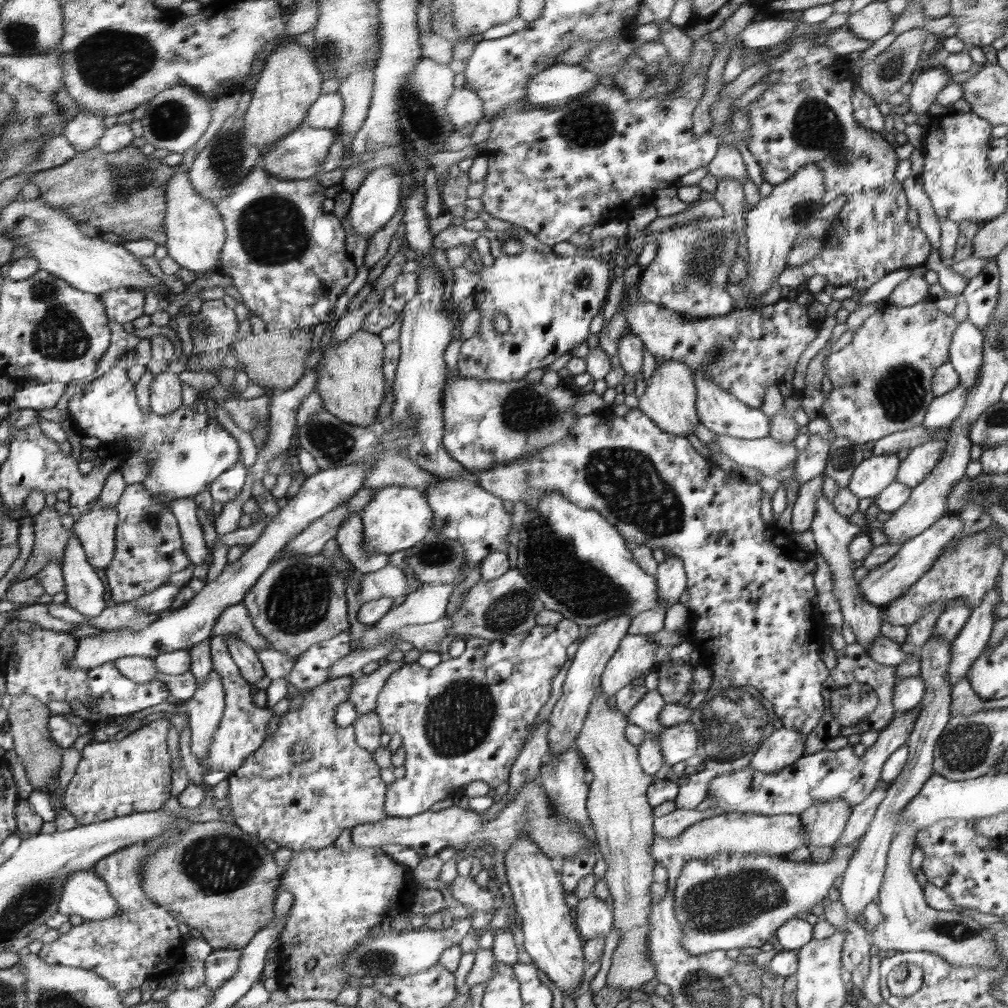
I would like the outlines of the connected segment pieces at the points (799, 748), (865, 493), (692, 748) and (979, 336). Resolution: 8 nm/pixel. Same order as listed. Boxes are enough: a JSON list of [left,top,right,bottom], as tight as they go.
[[749,727,807,774],[848,454,901,499],[653,722,699,768],[949,319,984,391]]

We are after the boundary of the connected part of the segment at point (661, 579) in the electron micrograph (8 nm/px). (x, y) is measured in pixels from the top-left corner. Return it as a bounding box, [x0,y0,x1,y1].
[655,557,687,609]

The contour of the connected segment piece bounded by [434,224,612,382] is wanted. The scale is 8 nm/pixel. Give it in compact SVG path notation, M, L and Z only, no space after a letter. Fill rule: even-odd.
M450 225L450 227L446 228L446 230L442 230L442 232L438 232L436 236L434 236L434 248L441 248L446 251L449 248L457 247L460 245L466 245L470 248L470 252L472 252L472 261L476 264L478 271L481 274L481 283L480 286L475 289L473 293L475 299L475 308L480 312L481 315L481 324L479 330L477 331L476 338L467 339L463 341L463 344L460 348L460 353L458 355L458 370L460 376L465 377L474 377L474 379L480 380L488 380L488 381L500 381L500 382L510 382L518 379L524 379L526 374L530 372L530 370L536 370L536 368L547 368L549 364L552 364L558 356L562 356L562 354L570 353L570 350L576 346L576 344L581 345L588 336L590 336L590 324L592 324L592 318L600 312L600 308L606 304L606 296L608 296L608 288L610 288L610 276L612 276L612 262L608 260L608 264L606 264L606 258L584 258L583 253L577 254L575 257L562 257L554 252L550 245L546 245L542 243L542 241L538 240L536 236L532 235L530 231L523 229L522 227L513 225L510 229L504 231L492 231L489 229L473 231L468 230L468 228L464 228L462 225ZM478 236L486 236L490 243L490 252L494 258L494 264L491 266L485 266L480 262L480 256L476 247L474 246L474 242ZM509 239L519 239L523 244L523 250L519 254L509 255L504 250L503 243ZM496 312L504 312L508 316L508 321L510 322L510 329L504 333L498 333L494 331L493 328L493 317Z

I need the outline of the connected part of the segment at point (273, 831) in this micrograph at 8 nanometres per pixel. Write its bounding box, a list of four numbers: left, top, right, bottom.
[227,676,391,852]

